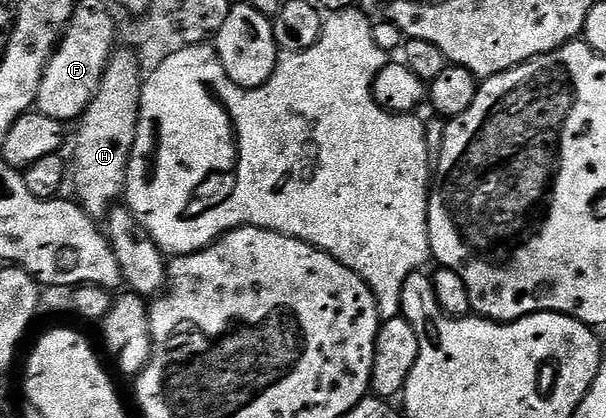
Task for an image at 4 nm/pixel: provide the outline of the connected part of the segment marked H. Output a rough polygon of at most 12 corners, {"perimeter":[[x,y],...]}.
{"perimeter":[[114,50],[76,124],[71,187],[88,215],[122,198],[140,54]]}

